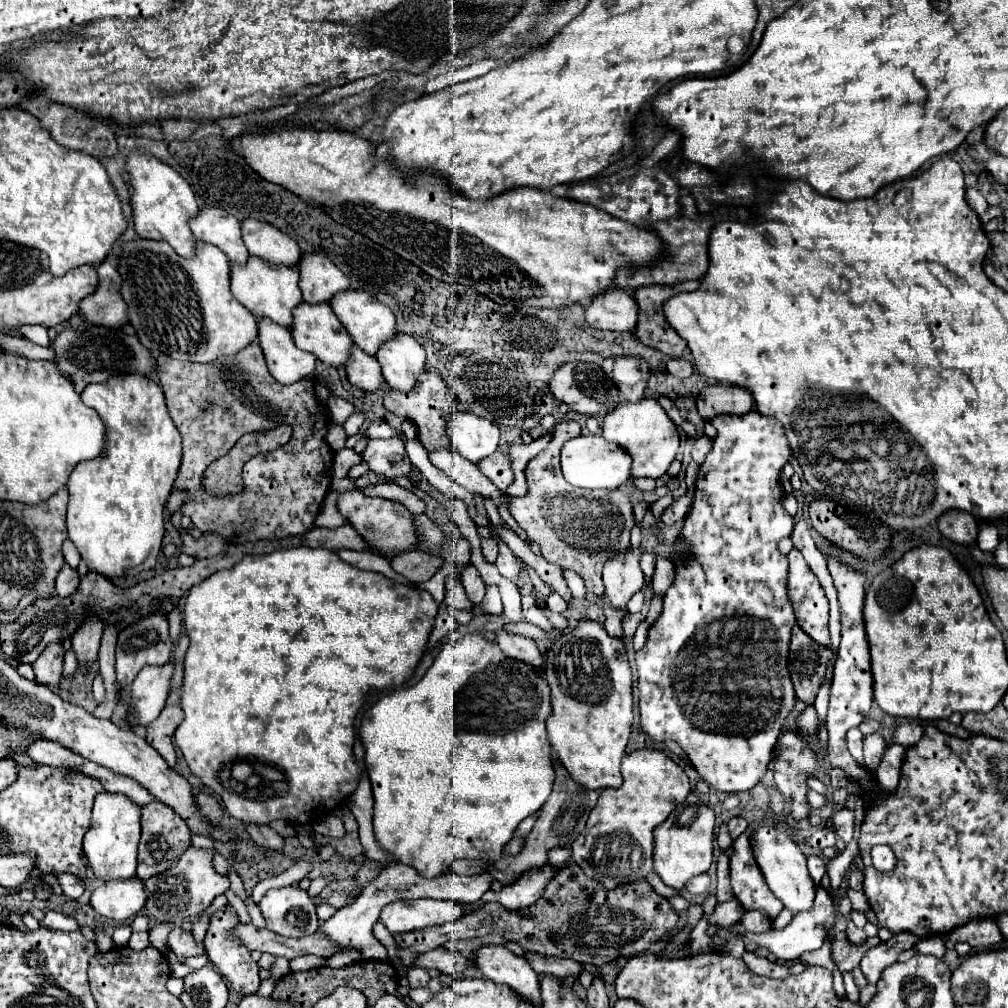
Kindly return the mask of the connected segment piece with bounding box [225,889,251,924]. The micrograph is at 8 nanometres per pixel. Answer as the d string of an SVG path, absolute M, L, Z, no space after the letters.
M228 889L225 892L225 895L228 899L228 904L235 910L237 913L239 920L242 924L250 924L251 918L248 914L246 906L242 899L236 895L231 889Z

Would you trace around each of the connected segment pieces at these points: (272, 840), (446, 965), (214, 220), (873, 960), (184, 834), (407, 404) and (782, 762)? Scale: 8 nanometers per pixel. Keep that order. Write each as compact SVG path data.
M246 824L248 834L252 836L252 840L264 848L270 850L282 850L284 848L284 840L282 836L278 836L270 826L258 826L258 824Z
M440 946L440 948L434 948L434 950L426 952L426 954L420 954L416 958L414 966L436 968L436 970L452 976L452 974L460 974L466 968L474 966L474 960L468 958L468 956L464 956L464 954L458 954L458 952L452 952L452 950L444 948L444 946Z
M220 208L200 210L198 216L190 220L190 228L196 240L218 246L230 258L232 264L242 266L248 262L250 254L242 240L240 222L234 216L226 214L224 210Z
M900 932L900 934L894 934L888 942L868 950L860 960L860 970L866 976L866 980L874 984L880 978L882 970L894 964L898 960L898 954L902 950L912 948L916 942L918 942L918 936L910 936L910 932Z
M150 802L142 808L142 840L138 848L138 878L148 880L150 876L162 874L172 868L190 846L190 830L186 822L164 802Z
M436 370L422 372L416 386L408 394L390 390L384 398L384 406L392 414L396 414L404 420L410 420L418 428L418 440L424 444L424 448L428 452L440 450L440 448L450 448L450 438L446 436L446 420L450 420L450 416L456 410L456 396L446 388L446 382L442 380L442 376Z
M786 732L780 738L780 754L774 762L774 780L784 798L792 798L792 816L806 818L808 802L806 802L806 774L812 774L818 768L818 756L812 752L806 738L798 736L798 732Z

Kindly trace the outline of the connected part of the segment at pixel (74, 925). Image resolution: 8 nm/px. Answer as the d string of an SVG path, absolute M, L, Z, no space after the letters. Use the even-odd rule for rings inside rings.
M54 910L46 912L40 926L54 928L54 930L80 930L80 924L74 918L68 918L68 916L64 916L60 912L54 912Z

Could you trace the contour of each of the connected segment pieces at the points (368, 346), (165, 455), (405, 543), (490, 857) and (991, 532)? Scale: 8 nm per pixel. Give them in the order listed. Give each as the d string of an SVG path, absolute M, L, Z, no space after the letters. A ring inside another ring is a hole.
M358 290L340 292L340 296L334 296L334 302L330 302L330 306L332 306L334 314L340 318L340 322L344 324L344 328L348 330L348 334L352 336L354 344L370 356L376 356L380 344L392 340L394 334L398 332L392 310L388 306L384 306L382 302L378 302L374 296L370 296L368 292L358 292Z
M130 374L110 378L104 384L88 384L80 394L82 402L94 408L106 424L108 448L102 458L82 462L70 474L67 489L68 539L80 552L88 570L108 578L124 576L130 568L140 566L152 550L160 550L164 538L164 504L172 492L178 466L182 460L182 440L174 422L168 416L162 388L150 378Z
M358 490L352 492L342 492L338 496L338 510L340 514L358 530L358 534L374 548L378 550L380 556L384 558L392 558L394 554L402 552L402 550L410 550L416 548L416 532L412 526L412 516L410 512L392 500L384 500L384 498L370 498Z
M466 634L464 638L450 642L442 648L434 664L428 668L428 672L418 684L406 688L409 686L404 687L404 683L406 682L385 688L385 690L399 690L390 696L384 696L372 708L368 708L360 726L360 736L362 736L365 751L364 762L370 782L372 782L372 792L374 792L374 836L378 844L396 862L414 866L414 870L426 878L446 874L452 868L452 864L462 858L498 862L502 858L504 846L514 836L518 824L526 816L536 812L552 792L552 782L554 782L554 768L550 762L552 748L550 748L546 728L544 728L544 720L550 714L550 688L546 680L540 678L540 674L536 674L528 664L504 656L504 652L496 644L486 642L484 636Z
M980 522L980 534L978 534L978 548L986 552L994 552L994 548L1000 544L1000 532L994 522Z

